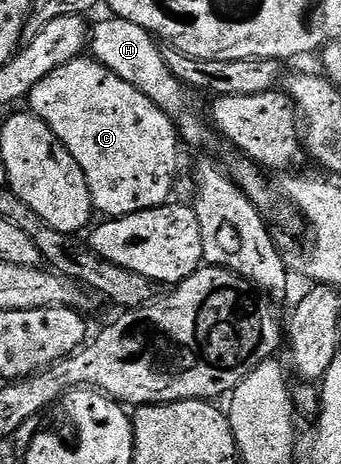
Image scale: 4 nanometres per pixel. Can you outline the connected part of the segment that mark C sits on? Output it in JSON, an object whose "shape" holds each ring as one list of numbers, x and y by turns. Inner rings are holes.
{"shape":[[81,56,75,58,70,64,62,64,62,68,50,72,50,76,46,76,38,84,34,84,32,93,28,95,26,102,27,105,32,105,29,106,31,113,35,114,37,118,41,118,49,126,57,140,68,149,70,156,74,156,74,160,82,168,82,172,88,181,88,187,92,192,93,205,99,213,101,210,104,216,108,218,121,218,122,216,130,216,134,212,142,212,146,208,163,206,173,197,172,189,176,186,176,169,180,166,180,148,182,149,182,141,177,133,176,124,170,115,151,102,138,88,133,84,128,84,126,80,120,79,114,71,96,61,94,57]]}

